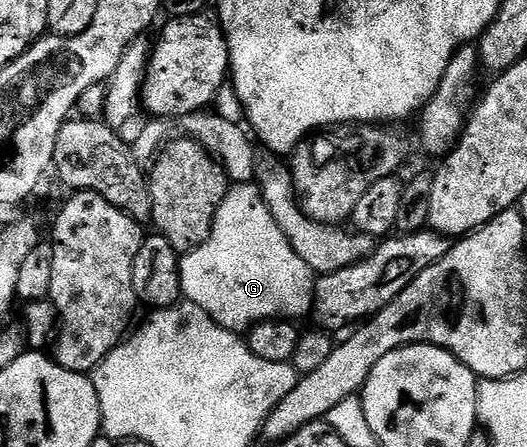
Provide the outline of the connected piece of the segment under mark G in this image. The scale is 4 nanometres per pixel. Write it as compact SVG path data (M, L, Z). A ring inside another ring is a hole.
M234 183L216 210L212 230L203 244L180 259L181 290L184 299L214 323L234 332L245 332L256 323L293 320L304 309L312 309L315 275L291 248L290 241L271 216L256 183Z

